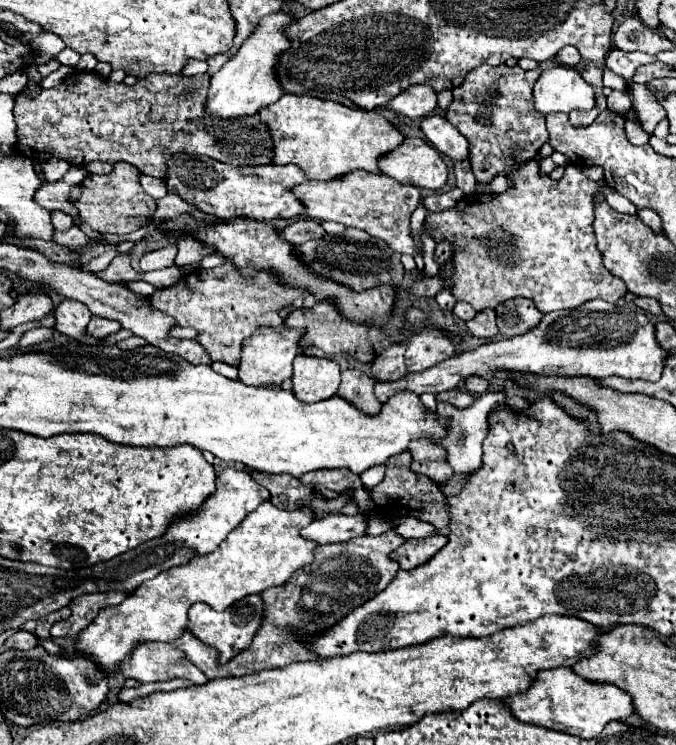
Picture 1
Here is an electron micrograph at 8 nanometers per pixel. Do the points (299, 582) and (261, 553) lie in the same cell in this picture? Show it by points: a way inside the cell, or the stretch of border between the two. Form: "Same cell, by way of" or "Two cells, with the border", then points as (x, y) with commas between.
Two cells, with the border (262, 593), (267, 588), (285, 585), (287, 580), (297, 570), (308, 566), (314, 560), (314, 553), (318, 545)

